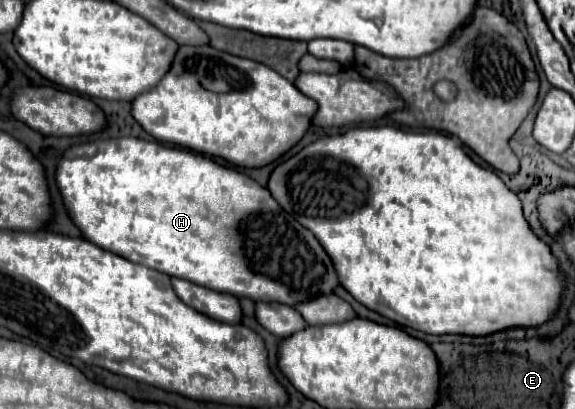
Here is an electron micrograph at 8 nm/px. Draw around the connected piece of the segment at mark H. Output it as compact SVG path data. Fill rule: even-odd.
M137 138L95 140L95 142L73 146L63 154L63 158L59 160L59 166L57 166L57 184L59 184L59 190L63 194L63 202L69 210L69 216L81 228L81 232L85 234L87 240L91 240L93 244L97 244L101 248L107 248L113 254L127 258L131 262L153 268L157 272L163 272L163 274L169 274L175 278L183 278L183 280L195 282L199 286L217 290L217 292L229 292L229 294L239 296L239 298L245 296L245 298L251 298L255 302L279 302L279 304L287 304L287 306L297 306L301 302L331 294L339 286L335 266L333 266L329 254L319 244L319 240L311 234L311 230L307 230L305 226L299 226L299 222L293 216L289 216L275 202L275 198L271 196L271 192L267 188L259 186L255 180L251 180L249 176L245 176L237 170L215 164L213 160L205 158L203 154L193 154L193 152L179 150L179 148L167 148L163 144L145 142L145 140L137 140Z

